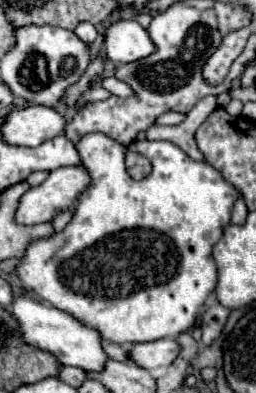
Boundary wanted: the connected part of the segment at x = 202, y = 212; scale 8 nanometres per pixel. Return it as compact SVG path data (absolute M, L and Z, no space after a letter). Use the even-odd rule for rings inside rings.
M90 133L90 135L84 135L76 143L76 151L82 159L82 167L90 175L90 185L86 187L86 191L82 191L82 195L78 199L78 207L74 211L70 223L60 233L54 233L46 239L36 239L36 241L28 243L24 257L16 265L16 275L22 281L22 289L38 295L38 299L44 299L44 301L52 303L56 309L74 315L74 319L78 319L80 323L86 323L86 327L94 327L102 335L102 339L106 339L110 343L126 345L126 343L140 343L140 341L156 341L156 339L162 339L162 337L176 337L182 331L188 331L196 321L198 309L204 305L206 297L216 287L216 265L214 265L214 259L212 259L212 245L222 237L222 225L230 223L230 211L232 211L234 199L240 193L230 183L226 183L222 179L222 175L212 165L208 165L206 161L192 161L180 147L176 147L170 141L138 139L130 147L124 147L124 145L116 143L114 139L102 135L102 133ZM124 149L136 149L140 155L150 159L152 173L146 179L134 181L130 175L126 175Z

